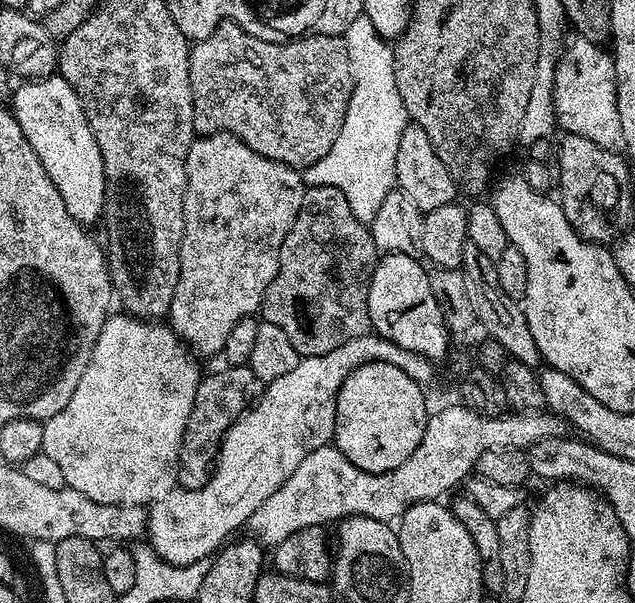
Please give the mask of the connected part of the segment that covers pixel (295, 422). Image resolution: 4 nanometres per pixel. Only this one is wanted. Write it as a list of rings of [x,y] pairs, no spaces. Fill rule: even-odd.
[[[375,334],[350,338],[350,342],[342,342],[342,346],[337,346],[326,354],[301,358],[298,366],[290,370],[290,374],[282,374],[282,378],[267,381],[255,403],[228,429],[224,441],[220,444],[216,466],[212,469],[212,476],[206,486],[174,487],[170,494],[166,494],[166,498],[155,500],[147,509],[146,540],[157,555],[174,567],[185,567],[199,560],[207,560],[219,552],[225,541],[236,534],[231,532],[243,529],[254,510],[258,510],[258,506],[262,506],[262,502],[266,502],[266,498],[270,498],[270,494],[274,494],[274,490],[278,490],[278,486],[282,486],[282,482],[290,478],[294,470],[298,470],[298,462],[302,462],[306,454],[325,447],[333,439],[336,431],[336,395],[343,388],[346,378],[354,370],[358,370],[358,366],[373,364],[376,360],[398,366],[402,374],[414,378],[414,382],[422,386],[428,386],[432,380],[433,361],[410,350],[402,350],[402,346]]]

